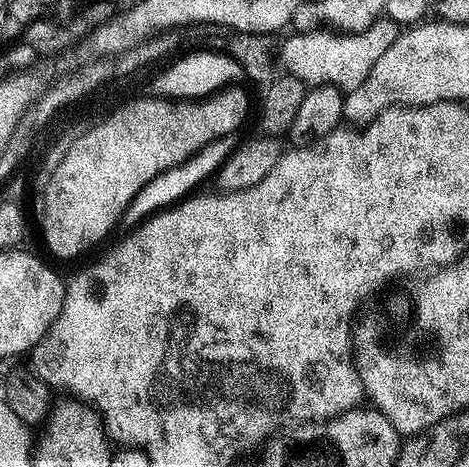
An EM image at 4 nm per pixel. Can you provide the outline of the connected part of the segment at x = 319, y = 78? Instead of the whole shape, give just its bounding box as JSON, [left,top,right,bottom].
[280,19,400,91]

